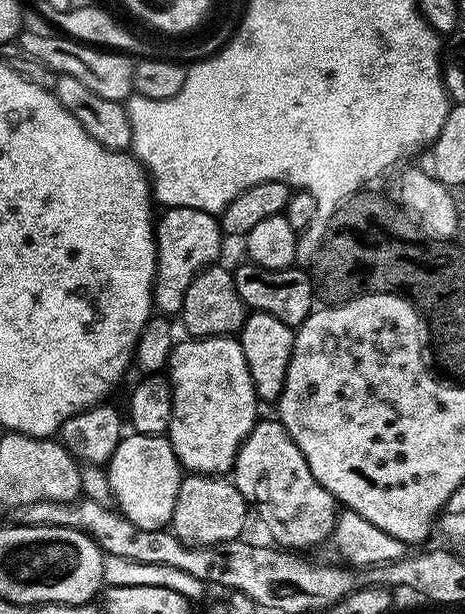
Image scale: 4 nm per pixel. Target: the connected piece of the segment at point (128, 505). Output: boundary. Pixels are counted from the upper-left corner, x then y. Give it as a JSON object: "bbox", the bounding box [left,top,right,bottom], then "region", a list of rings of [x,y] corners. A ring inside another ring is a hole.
{"bbox":[107,435,183,530],"region":[[[122,435],[115,454],[109,459],[107,471],[111,490],[117,499],[117,508],[122,516],[135,522],[135,526],[143,526],[147,530],[165,530],[172,525],[175,498],[179,498],[183,469],[177,461],[168,435]]]}

